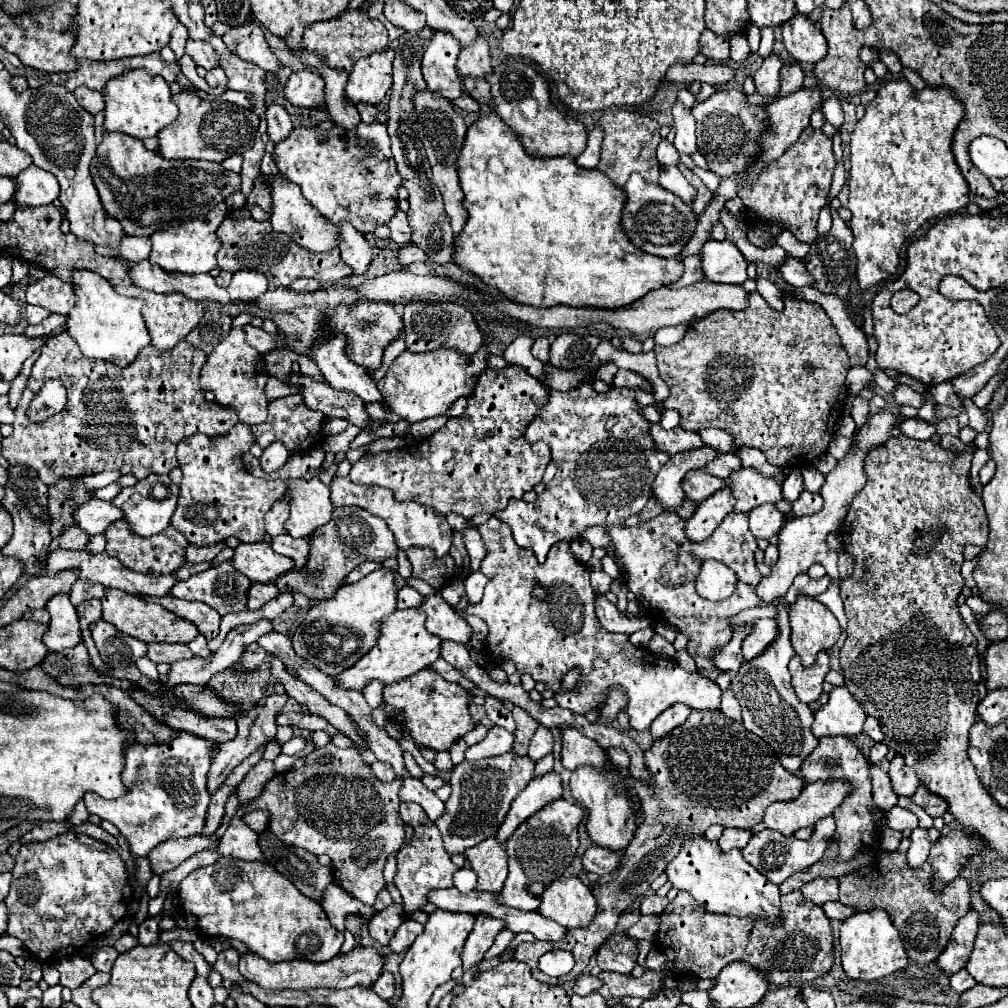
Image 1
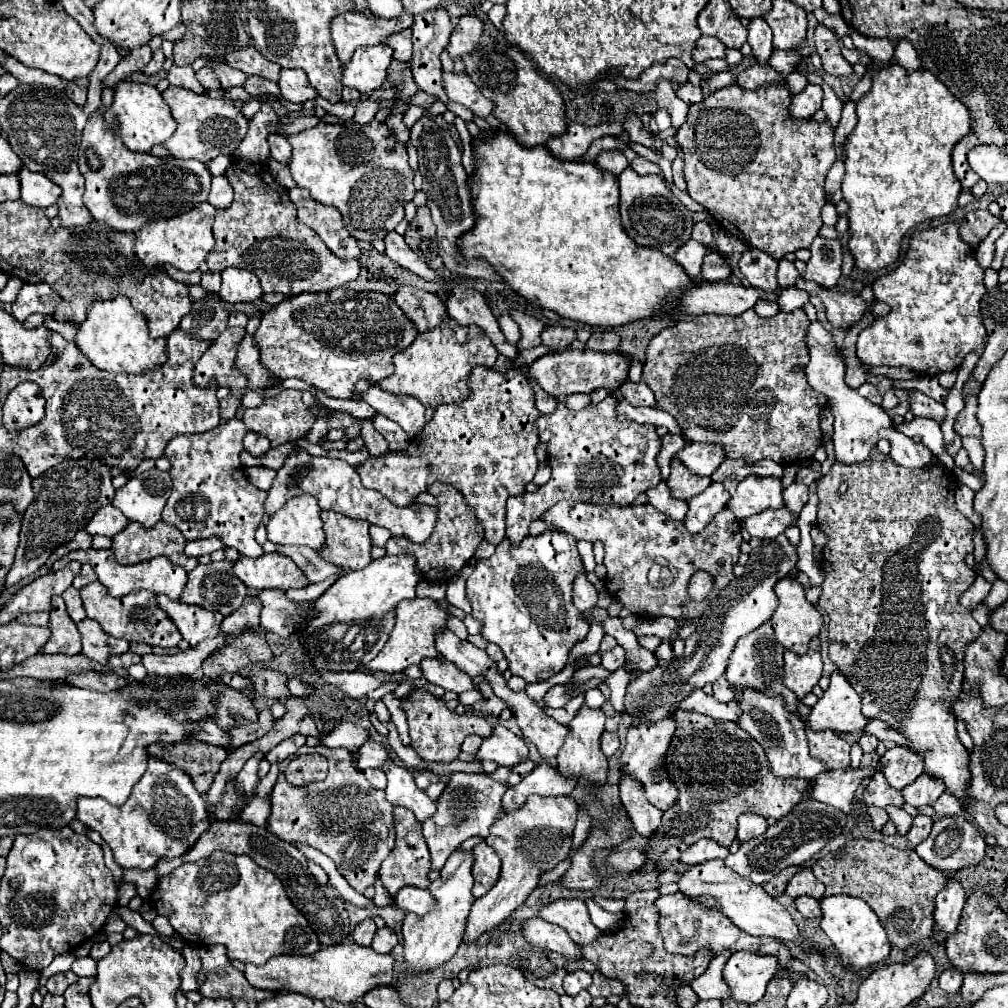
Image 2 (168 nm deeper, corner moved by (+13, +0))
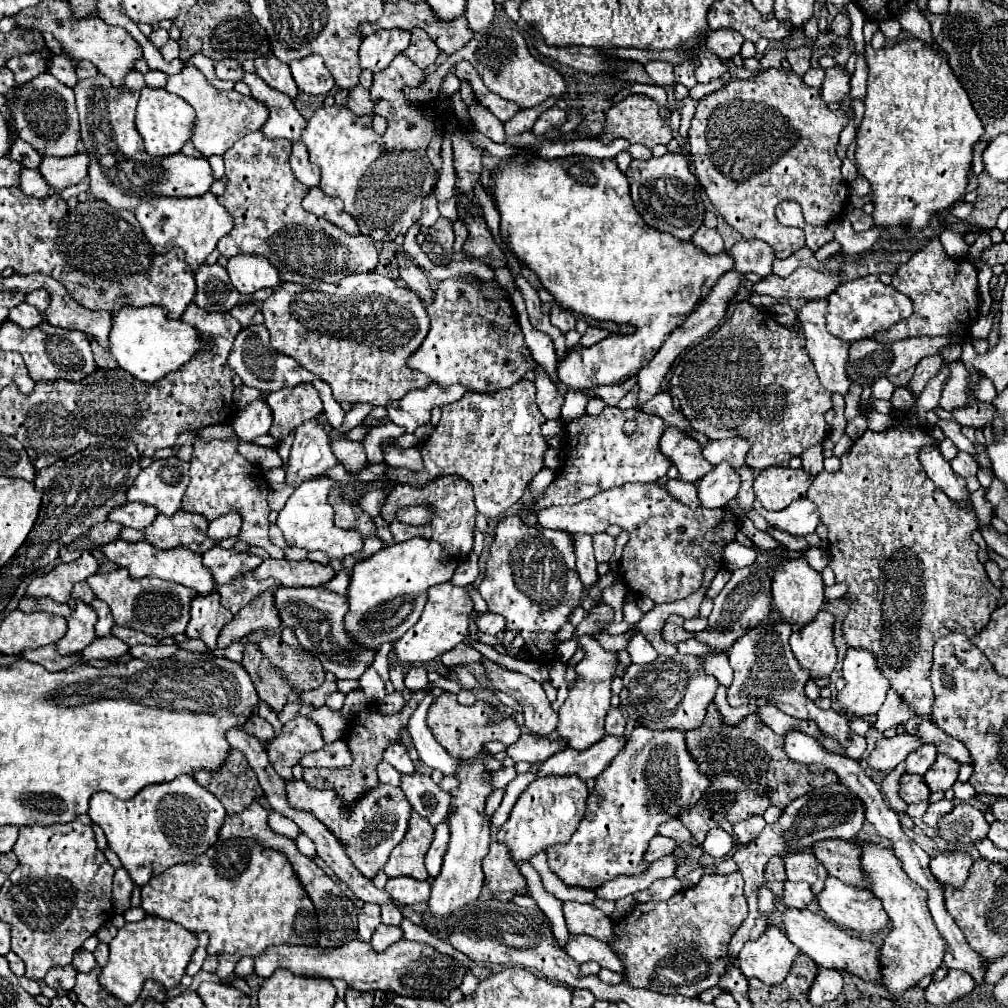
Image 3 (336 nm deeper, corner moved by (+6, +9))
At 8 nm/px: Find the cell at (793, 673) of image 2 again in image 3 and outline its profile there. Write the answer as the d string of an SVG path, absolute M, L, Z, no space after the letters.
M821 610L813 622L795 628L791 636L791 648L803 668L811 672L811 678L821 678L833 672L837 664L837 648L833 644L835 616Z

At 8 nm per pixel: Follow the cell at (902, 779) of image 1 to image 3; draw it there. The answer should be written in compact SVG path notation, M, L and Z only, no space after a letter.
M923 744L917 752L911 752L905 760L907 772L909 774L925 774L929 770L929 766L935 762L937 750L933 744Z

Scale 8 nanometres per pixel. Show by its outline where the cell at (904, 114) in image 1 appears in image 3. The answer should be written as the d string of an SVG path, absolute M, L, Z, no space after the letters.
M907 38L907 40L901 40L901 42L893 44L893 46L885 46L885 48L879 48L879 50L867 46L865 48L865 60L867 60L867 66L869 66L869 78L867 78L865 116L863 116L861 128L857 132L855 166L857 166L859 174L865 176L871 182L871 196L873 196L873 204L875 204L873 218L875 218L875 224L877 226L883 226L885 228L885 232L883 232L881 238L885 238L885 240L901 240L903 234L907 232L905 230L905 224L909 224L909 230L911 232L917 232L917 230L921 230L921 228L927 226L927 222L929 222L931 216L935 216L941 210L951 208L965 194L965 190L967 190L967 174L971 170L971 160L973 160L973 146L983 136L983 124L981 124L979 116L975 114L967 92L963 90L963 86L955 78L951 66L947 64L947 58L941 56L941 52L935 50L933 46L929 46L929 44L921 42L921 40L915 40L915 38Z

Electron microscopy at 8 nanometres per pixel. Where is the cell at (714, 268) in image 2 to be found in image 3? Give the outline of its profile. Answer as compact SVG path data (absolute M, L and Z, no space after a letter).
M521 154L517 156L515 160L511 162L505 162L503 168L499 168L497 174L491 176L491 184L489 184L489 190L491 194L495 196L497 200L497 208L499 208L499 214L501 214L501 238L503 242L507 244L507 248L517 256L517 260L525 266L529 266L541 280L543 288L555 296L555 300L569 312L575 312L575 314L581 314L581 316L589 316L589 318L595 318L595 320L611 320L611 322L621 322L621 324L633 324L637 330L633 332L633 336L621 336L621 338L607 338L603 342L597 342L589 348L581 348L581 346L575 346L569 350L569 356L565 356L565 360L559 362L559 378L561 382L565 382L569 388L573 390L585 390L585 388L593 388L593 386L603 386L603 384L619 384L619 382L625 382L627 378L633 378L637 376L637 372L653 358L653 354L661 348L661 344L665 342L665 338L677 328L683 324L683 320L697 306L697 302L701 302L709 290L715 286L715 282L733 268L733 258L727 254L727 252L721 252L721 254L707 254L703 252L701 248L697 248L693 242L685 240L677 240L665 232L659 232L659 230L653 230L651 226L645 224L645 220L641 220L639 212L635 210L633 206L633 200L631 200L631 194L629 194L629 182L627 182L627 176L617 168L617 162L611 160L611 158L591 158L591 156L567 156L567 158L557 158L557 160L541 160L541 158L531 158L527 154Z

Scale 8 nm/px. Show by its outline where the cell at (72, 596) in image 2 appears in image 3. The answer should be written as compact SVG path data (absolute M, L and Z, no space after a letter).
M79 582L79 584L75 584L71 596L73 596L73 598L79 598L79 600L85 602L85 604L91 604L91 600L95 598L95 594L93 594L93 590L87 586L87 582Z

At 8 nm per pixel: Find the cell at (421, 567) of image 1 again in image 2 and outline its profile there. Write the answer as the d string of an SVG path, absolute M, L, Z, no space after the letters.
M432 485L428 491L438 499L438 521L430 539L418 545L406 539L390 537L390 541L386 543L386 553L388 555L404 553L416 557L416 571L426 581L448 581L472 559L478 543L482 541L482 529L474 513L466 509L466 503L462 501L462 495L456 489L450 489L450 485Z

